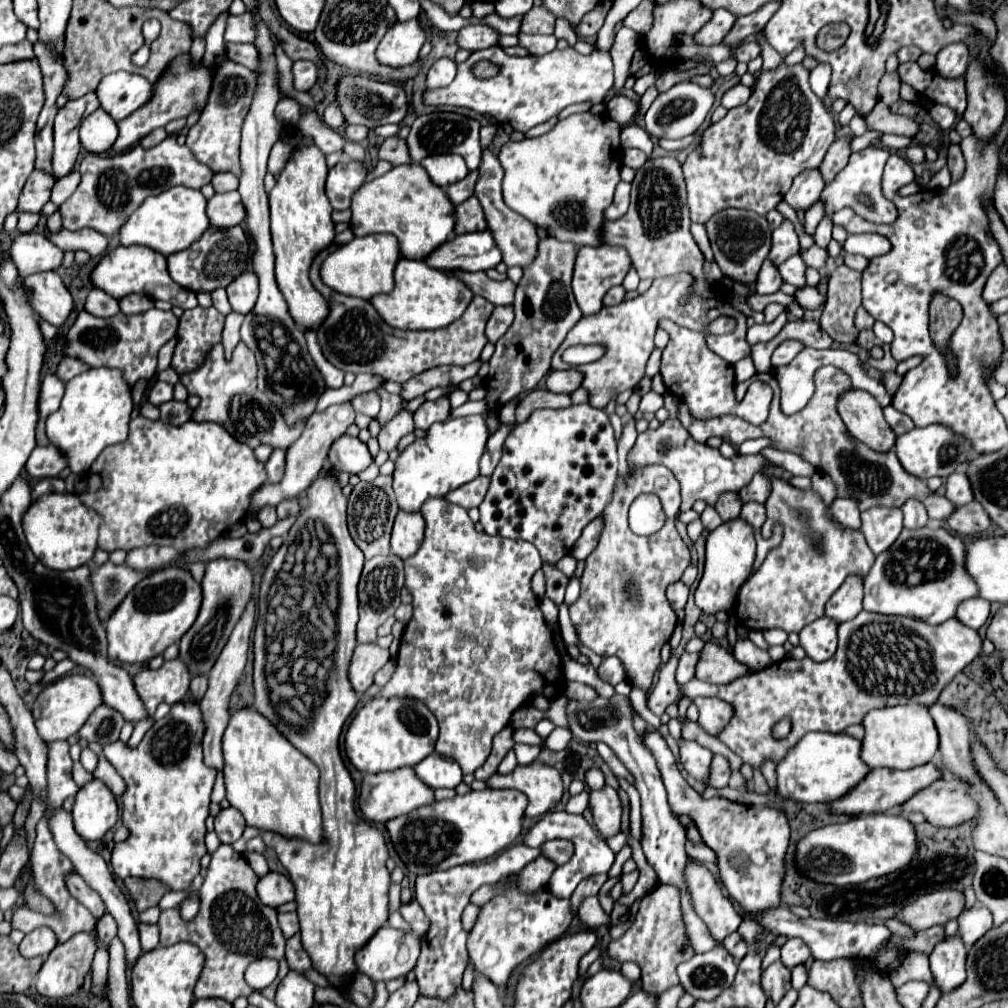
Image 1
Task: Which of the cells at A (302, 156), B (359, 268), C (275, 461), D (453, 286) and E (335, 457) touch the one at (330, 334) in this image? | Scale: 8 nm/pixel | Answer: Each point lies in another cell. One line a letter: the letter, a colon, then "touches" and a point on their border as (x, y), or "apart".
A: touches (320, 293)
B: touches (338, 290)
C: apart
D: touches (417, 329)
E: apart

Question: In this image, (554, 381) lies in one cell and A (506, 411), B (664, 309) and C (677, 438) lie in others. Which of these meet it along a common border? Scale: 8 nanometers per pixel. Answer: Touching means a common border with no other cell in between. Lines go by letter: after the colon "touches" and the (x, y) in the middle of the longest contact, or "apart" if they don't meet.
A: apart
B: touches (572, 369)
C: apart

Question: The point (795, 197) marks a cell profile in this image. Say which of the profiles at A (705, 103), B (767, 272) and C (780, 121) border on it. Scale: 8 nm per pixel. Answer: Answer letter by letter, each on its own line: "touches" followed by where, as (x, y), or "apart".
A: apart
B: apart
C: touches (797, 176)

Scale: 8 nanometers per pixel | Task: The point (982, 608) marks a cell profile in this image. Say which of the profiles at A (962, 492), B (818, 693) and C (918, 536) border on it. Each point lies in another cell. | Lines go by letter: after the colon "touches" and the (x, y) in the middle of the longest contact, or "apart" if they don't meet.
A: apart
B: touches (965, 624)
C: touches (964, 600)

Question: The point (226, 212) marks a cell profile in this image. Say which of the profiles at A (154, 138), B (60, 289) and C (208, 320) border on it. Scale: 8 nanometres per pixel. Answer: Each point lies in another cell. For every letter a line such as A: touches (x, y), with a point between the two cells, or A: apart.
A: apart
B: apart
C: apart

